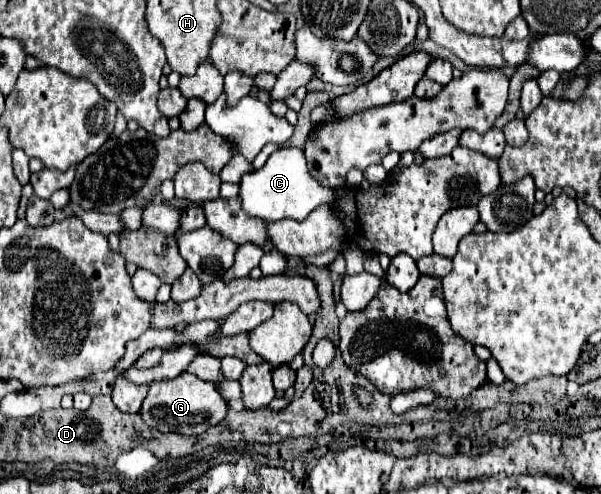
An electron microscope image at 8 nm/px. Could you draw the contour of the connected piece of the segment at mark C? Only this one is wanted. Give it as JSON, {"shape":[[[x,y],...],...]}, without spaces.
{"shape":[[[279,148],[269,156],[269,160],[261,170],[245,174],[239,186],[243,210],[267,222],[275,222],[281,218],[303,220],[311,210],[315,210],[315,206],[319,204],[331,206],[331,202],[335,202],[335,190],[325,188],[317,180],[313,180],[305,164],[305,154],[299,148]]]}

